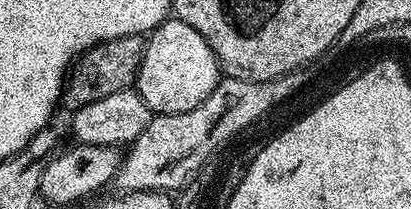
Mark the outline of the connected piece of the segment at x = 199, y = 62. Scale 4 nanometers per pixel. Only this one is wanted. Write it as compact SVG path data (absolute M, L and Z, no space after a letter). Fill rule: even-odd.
M178 19L162 21L152 29L143 47L139 74L135 76L134 88L141 95L152 114L193 111L221 80L219 60L213 55L209 43L189 23Z

